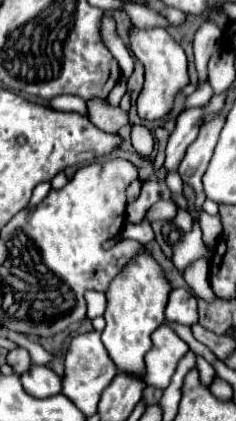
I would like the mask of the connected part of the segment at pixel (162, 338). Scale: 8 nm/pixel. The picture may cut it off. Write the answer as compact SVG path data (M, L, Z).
M161 325L157 331L153 331L151 341L153 347L145 355L145 381L153 387L167 387L179 359L189 351L189 347L169 325Z

